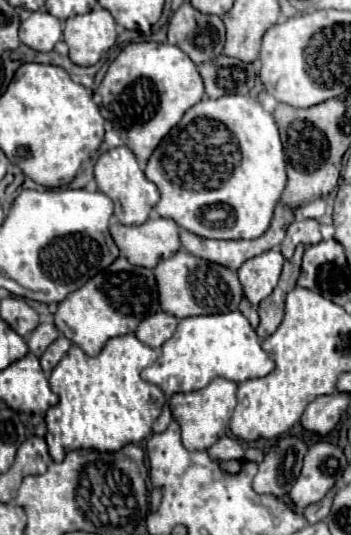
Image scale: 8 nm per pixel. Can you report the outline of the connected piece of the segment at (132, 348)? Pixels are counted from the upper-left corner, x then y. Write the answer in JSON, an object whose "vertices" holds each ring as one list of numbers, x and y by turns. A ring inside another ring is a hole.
{"vertices":[[133,333,109,339,103,351,95,357,85,355,77,345,71,345,49,377,51,391,59,395,59,403,47,411,49,455,61,463,67,451,97,449,119,451,129,443,141,443,151,435,153,421,161,415,167,403,163,391,141,379,141,371,157,359,157,353,143,345]]}

